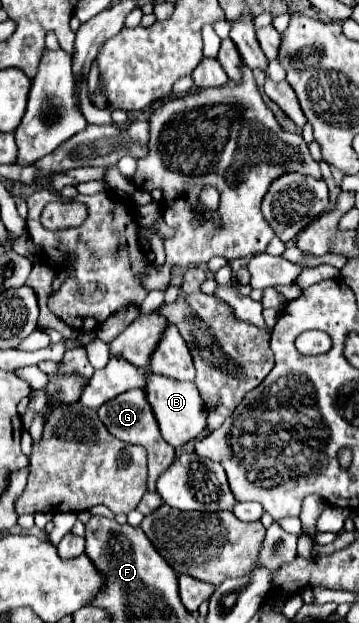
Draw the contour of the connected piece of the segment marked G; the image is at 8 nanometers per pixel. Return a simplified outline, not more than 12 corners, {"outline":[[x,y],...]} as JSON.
{"outline":[[141,388],[97,410],[119,440],[147,450],[147,490],[173,462]]}

